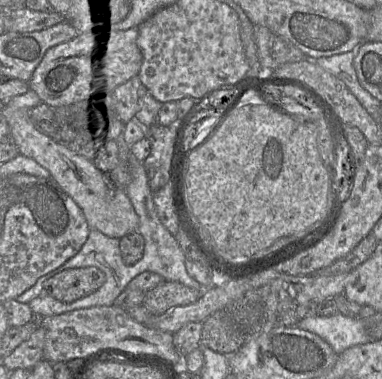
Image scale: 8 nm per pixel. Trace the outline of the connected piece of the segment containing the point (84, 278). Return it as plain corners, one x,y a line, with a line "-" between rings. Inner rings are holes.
97,267
65,269
47,279
40,295
71,303
97,291
105,282
105,274

